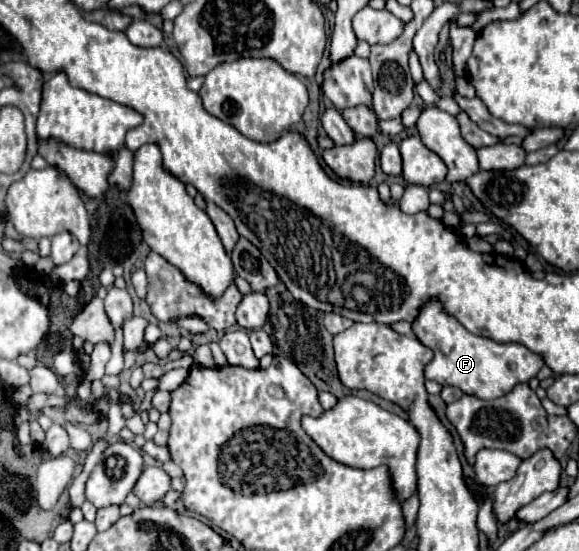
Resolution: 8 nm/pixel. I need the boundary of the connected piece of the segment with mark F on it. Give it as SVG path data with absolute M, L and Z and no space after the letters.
M429 299L417 319L413 321L415 337L429 347L435 357L425 367L425 379L433 379L441 385L459 387L467 395L475 395L479 399L495 399L507 395L515 385L527 383L537 375L537 371L545 365L543 357L529 351L519 343L493 343L491 339L473 335L467 331L453 315L443 309L439 299Z

